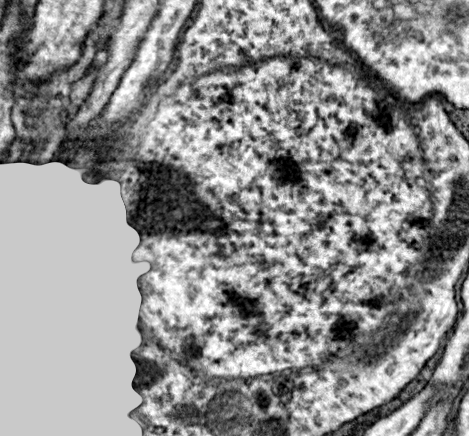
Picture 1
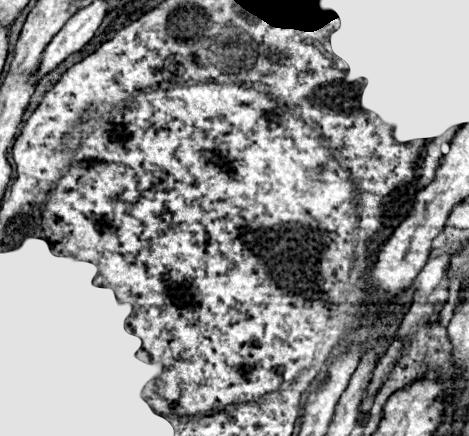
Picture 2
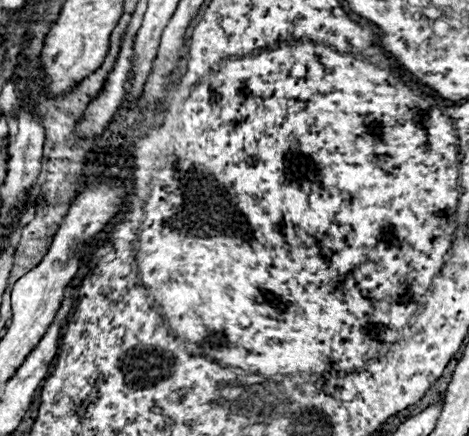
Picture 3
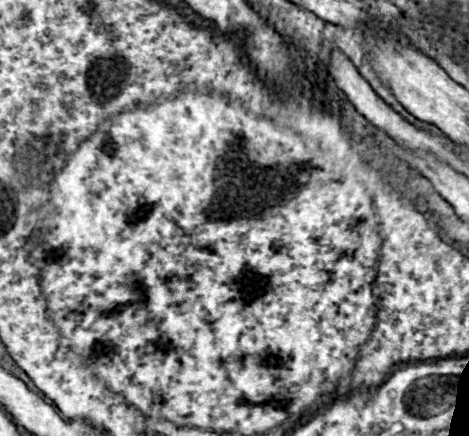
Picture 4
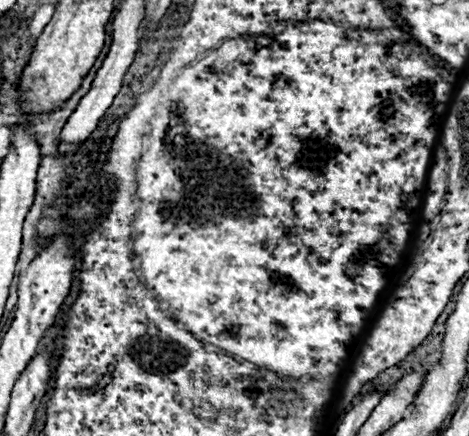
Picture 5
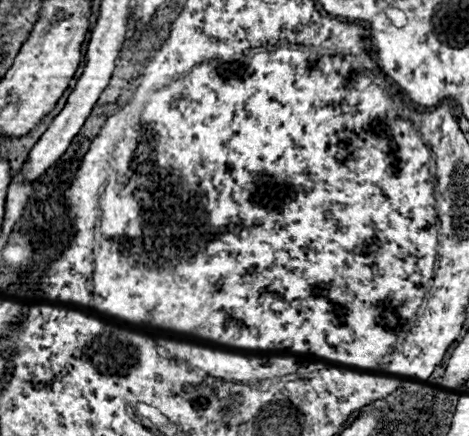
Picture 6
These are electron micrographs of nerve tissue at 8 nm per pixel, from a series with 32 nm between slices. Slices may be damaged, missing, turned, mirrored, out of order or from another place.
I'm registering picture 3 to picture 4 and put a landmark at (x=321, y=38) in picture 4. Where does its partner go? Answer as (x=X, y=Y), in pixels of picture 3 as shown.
(x=60, y=161)

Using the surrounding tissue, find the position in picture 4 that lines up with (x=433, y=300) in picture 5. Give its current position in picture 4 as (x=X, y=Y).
(x=44, y=376)

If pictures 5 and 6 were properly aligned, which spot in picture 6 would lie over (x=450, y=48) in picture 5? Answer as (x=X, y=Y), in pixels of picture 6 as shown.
(x=408, y=76)

